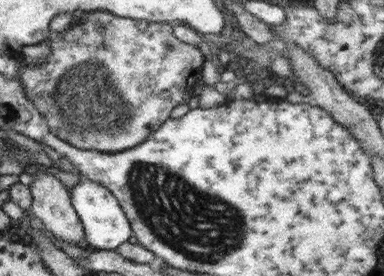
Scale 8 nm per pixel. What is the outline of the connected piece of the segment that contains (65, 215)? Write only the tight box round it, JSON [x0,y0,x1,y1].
[29,172,83,245]

